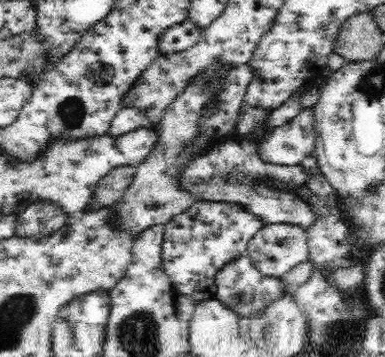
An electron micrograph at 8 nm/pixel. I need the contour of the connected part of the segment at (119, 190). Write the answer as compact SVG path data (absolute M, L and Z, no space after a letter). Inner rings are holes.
M121 166L104 175L97 182L92 198L88 202L89 206L84 213L108 210L115 202L118 202L132 184L136 171L136 167Z

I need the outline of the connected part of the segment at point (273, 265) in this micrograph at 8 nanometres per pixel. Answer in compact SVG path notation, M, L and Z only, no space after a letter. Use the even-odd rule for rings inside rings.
M267 224L250 240L247 258L266 277L281 278L291 268L307 260L304 229L286 224Z

